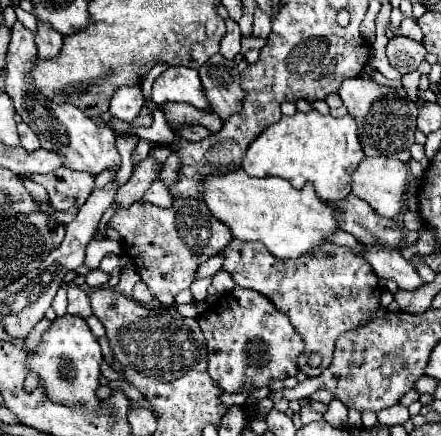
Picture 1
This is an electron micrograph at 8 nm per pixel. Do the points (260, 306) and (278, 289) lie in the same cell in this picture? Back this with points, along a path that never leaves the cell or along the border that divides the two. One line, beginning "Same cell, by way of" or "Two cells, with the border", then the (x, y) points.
Two cells, with the border (235, 287), (256, 290), (256, 292), (269, 298), (284, 314), (290, 317), (292, 326), (294, 326), (298, 334), (302, 335), (304, 341)

